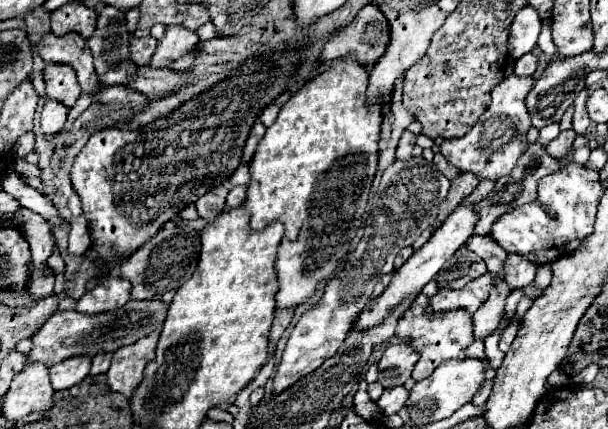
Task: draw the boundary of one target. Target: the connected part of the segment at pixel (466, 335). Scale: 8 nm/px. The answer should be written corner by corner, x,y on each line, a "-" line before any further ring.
420,293
416,295
414,303
406,309
406,313
398,319
396,325
396,337
408,341
412,349
418,353
418,361
412,371
412,379
420,381
440,365
440,361
446,359
456,359
456,357
466,357
464,349
472,343
472,315
466,309
452,309
452,311
442,311
442,313
432,313
430,309
430,297

